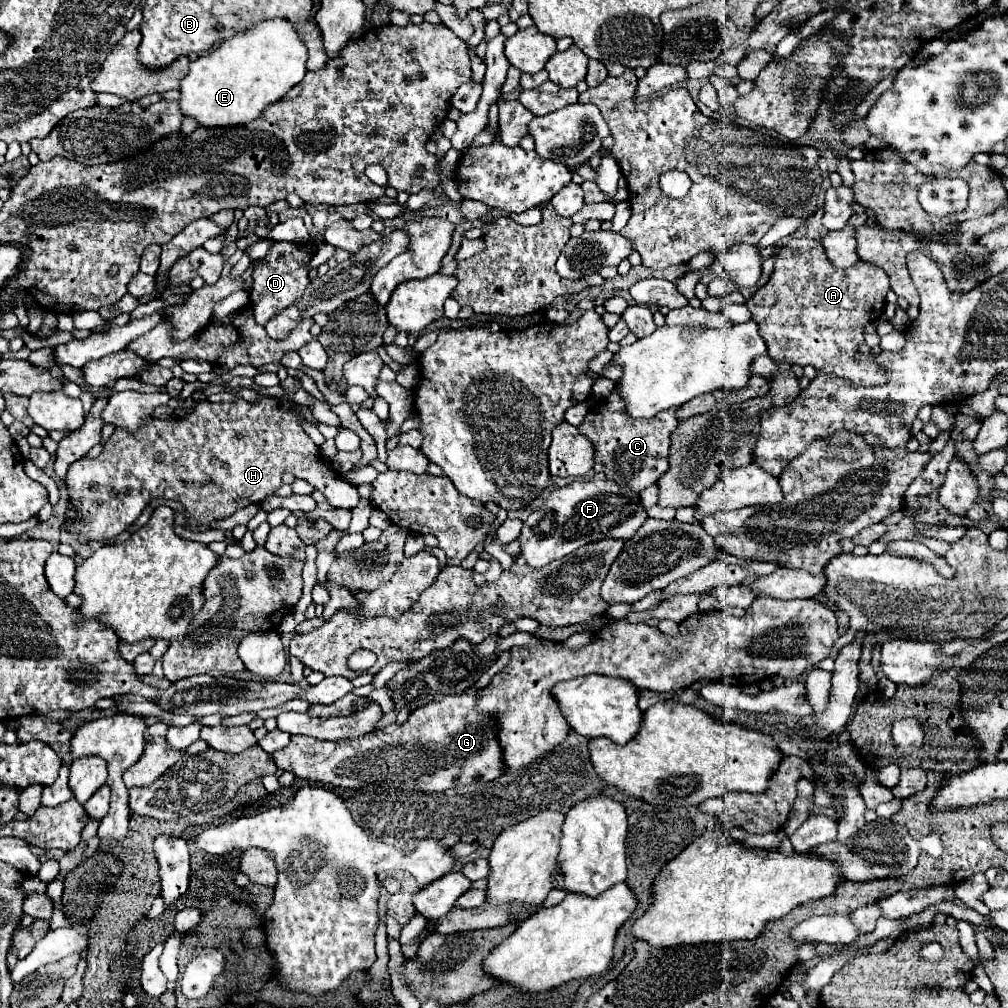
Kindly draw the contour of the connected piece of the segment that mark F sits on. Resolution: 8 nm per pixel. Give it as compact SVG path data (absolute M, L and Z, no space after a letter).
M596 473L588 481L574 481L566 487L554 489L544 503L530 513L518 537L522 543L520 555L530 567L544 567L590 541L602 541L606 537L628 541L634 533L638 533L646 517L648 515L638 501L638 493L630 493L626 485L610 481L604 473Z

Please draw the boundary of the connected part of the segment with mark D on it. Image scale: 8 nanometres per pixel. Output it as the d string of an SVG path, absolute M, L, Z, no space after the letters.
M276 241L270 253L264 257L264 263L256 267L254 285L250 291L250 303L254 305L254 317L260 325L266 325L276 313L288 309L290 305L296 305L302 299L302 293L310 283L308 267L306 267L306 263L310 261L308 255L310 253L300 245Z

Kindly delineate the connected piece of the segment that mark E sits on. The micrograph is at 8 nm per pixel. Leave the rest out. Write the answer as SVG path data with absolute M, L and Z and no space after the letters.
M258 21L258 25L240 29L210 53L190 61L190 71L180 83L182 113L194 117L204 127L244 125L304 79L306 59L308 47L292 21Z

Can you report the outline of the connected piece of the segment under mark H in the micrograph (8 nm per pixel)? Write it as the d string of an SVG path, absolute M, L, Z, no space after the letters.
M264 397L262 401L256 403L248 403L244 399L236 403L200 401L185 417L178 417L172 421L164 419L146 421L146 425L142 425L142 429L138 429L134 437L130 437L130 433L122 433L120 429L116 429L98 459L82 457L68 469L66 475L68 495L70 501L78 507L80 515L84 517L82 521L74 521L72 529L84 533L88 541L110 543L110 539L120 535L126 529L126 525L134 523L140 517L140 511L154 497L178 499L180 503L186 505L186 517L190 519L192 527L208 525L216 519L230 517L232 513L250 503L264 501L268 495L280 489L284 473L292 473L300 479L310 481L320 493L326 495L330 505L340 509L354 509L360 503L358 487L344 481L338 473L334 473L334 469L328 469L324 465L320 449L304 433L300 421L302 417L290 411L286 399L284 405L280 407L280 399Z

